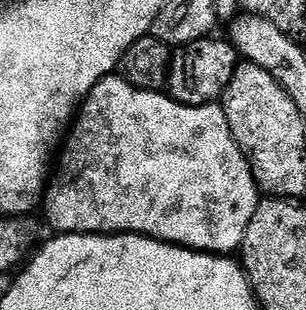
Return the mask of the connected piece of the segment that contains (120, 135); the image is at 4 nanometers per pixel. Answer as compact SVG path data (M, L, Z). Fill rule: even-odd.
M109 75L103 77L88 92L84 104L78 110L78 116L59 150L54 172L46 186L42 210L44 209L45 215L48 216L49 223L56 228L53 230L57 234L102 233L119 235L121 233L134 233L142 237L152 237L155 241L164 241L167 245L181 245L183 249L194 249L197 253L232 255L239 250L240 245L244 242L246 231L254 219L254 211L260 206L261 200L262 194L256 188L256 180L248 166L248 158L238 147L238 143L230 131L228 117L219 104L183 105L174 100L167 92L155 89L139 89L131 85L125 77Z

